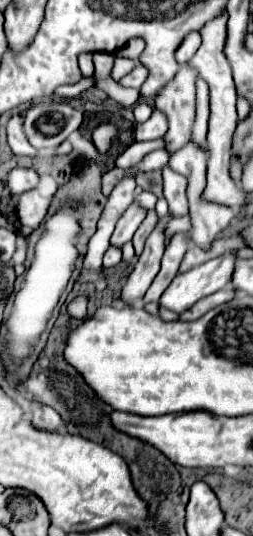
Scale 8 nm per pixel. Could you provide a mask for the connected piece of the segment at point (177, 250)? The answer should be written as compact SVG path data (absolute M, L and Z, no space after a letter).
M181 232L181 234L175 234L169 242L169 246L165 248L165 254L161 258L161 270L159 274L155 276L151 288L149 288L141 300L141 304L149 304L149 302L158 302L161 298L167 284L177 276L177 268L181 264L181 258L183 254L187 252L187 248L191 246L191 238L189 238L189 232Z

